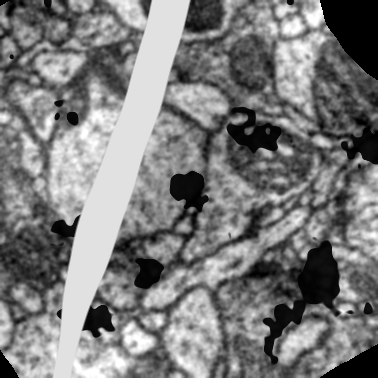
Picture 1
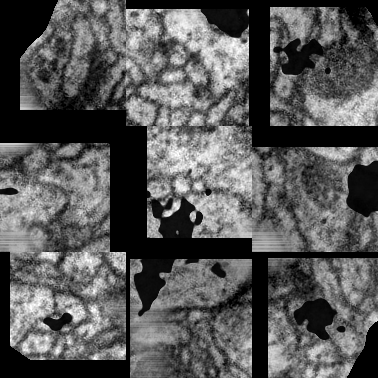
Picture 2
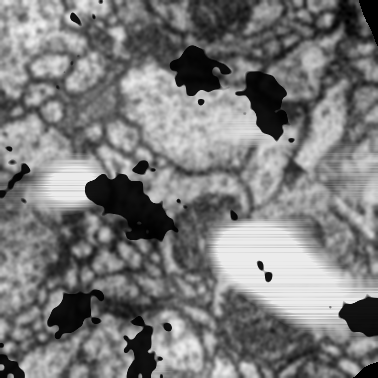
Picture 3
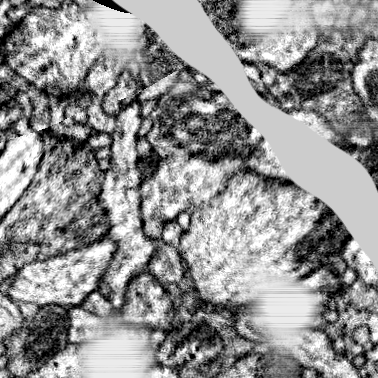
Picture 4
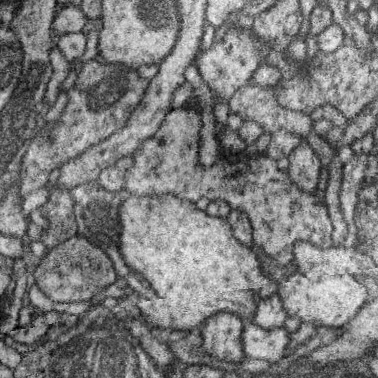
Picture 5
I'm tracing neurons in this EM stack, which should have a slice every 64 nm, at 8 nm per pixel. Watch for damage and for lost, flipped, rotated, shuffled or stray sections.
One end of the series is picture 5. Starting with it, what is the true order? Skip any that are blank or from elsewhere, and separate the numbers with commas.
5, 2, 3, 1, 4

